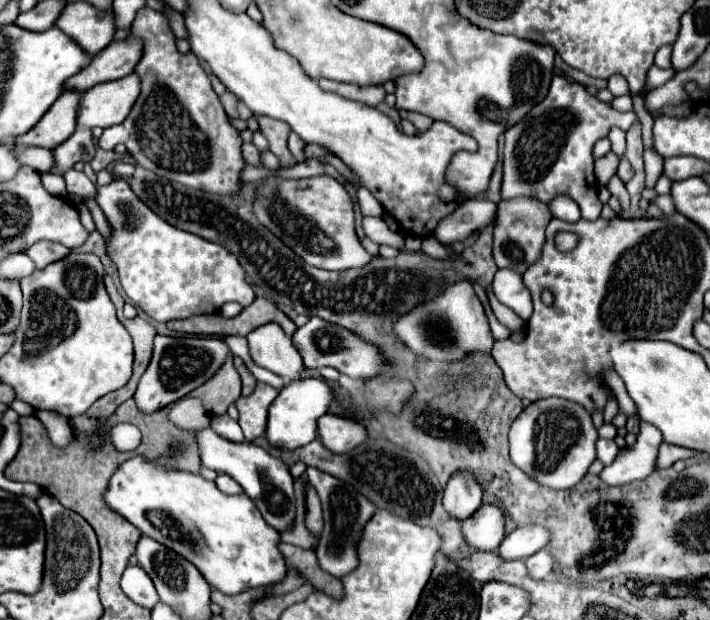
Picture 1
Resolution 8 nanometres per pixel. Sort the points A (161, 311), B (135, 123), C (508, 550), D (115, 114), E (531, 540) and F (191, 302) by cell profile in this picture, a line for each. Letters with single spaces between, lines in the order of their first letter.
A F
B
C E
D

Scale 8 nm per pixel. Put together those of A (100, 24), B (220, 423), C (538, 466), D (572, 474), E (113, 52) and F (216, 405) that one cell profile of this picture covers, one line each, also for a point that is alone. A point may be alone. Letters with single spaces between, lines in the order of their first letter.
A
B
C D
E
F

